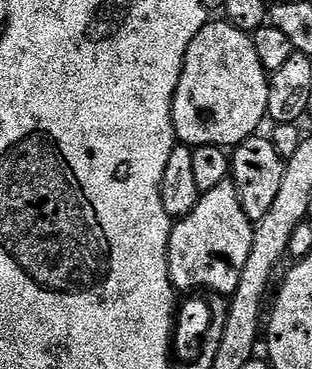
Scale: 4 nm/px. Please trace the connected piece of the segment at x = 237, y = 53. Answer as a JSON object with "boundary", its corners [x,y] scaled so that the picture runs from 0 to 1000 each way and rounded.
{"boundary":[[[679,51],[638,84],[631,103],[606,114],[606,136],[593,146],[587,198],[561,247],[554,282],[564,371],[599,396],[750,396],[833,355],[830,333],[859,322],[859,287],[862,198],[837,179],[837,157],[824,157],[814,106],[760,70],[731,65],[724,51]]]}

